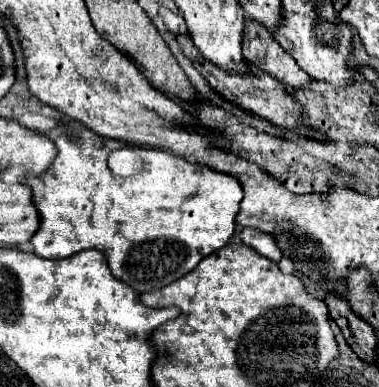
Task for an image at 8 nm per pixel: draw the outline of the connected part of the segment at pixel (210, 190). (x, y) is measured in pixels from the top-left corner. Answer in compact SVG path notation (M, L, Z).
M60 122L48 132L56 142L58 156L54 164L40 176L26 176L22 182L32 188L32 198L40 214L40 228L32 236L34 254L42 258L66 258L80 250L94 248L108 260L112 274L136 292L150 292L180 280L198 266L200 260L212 252L224 248L234 234L236 214L242 202L242 186L234 176L214 172L212 168L190 164L184 158L160 148L146 148L146 168L132 178L120 178L106 168L110 148L116 148L116 140L104 140L88 128L74 122Z

